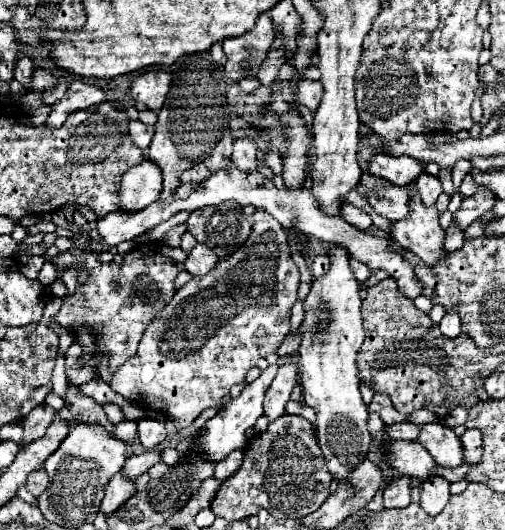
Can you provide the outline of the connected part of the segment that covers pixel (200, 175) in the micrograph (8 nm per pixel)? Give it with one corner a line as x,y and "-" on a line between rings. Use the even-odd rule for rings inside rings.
195,164
195,168
191,168
183,174
183,182
205,182
209,176
211,176
211,172
207,170
205,164

